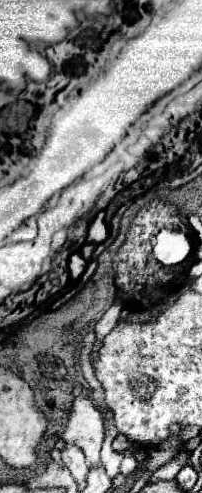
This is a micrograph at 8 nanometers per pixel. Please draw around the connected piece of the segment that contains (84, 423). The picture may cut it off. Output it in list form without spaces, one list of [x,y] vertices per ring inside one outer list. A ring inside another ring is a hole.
[[[80,393],[70,407],[64,431],[62,431],[64,441],[76,443],[84,455],[90,467],[100,465],[100,447],[104,441],[104,425],[98,409],[92,405],[92,401]]]

